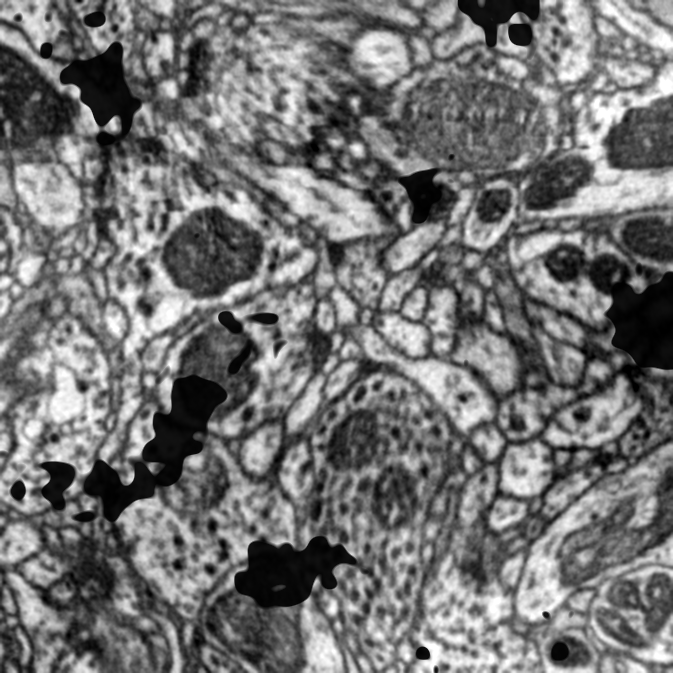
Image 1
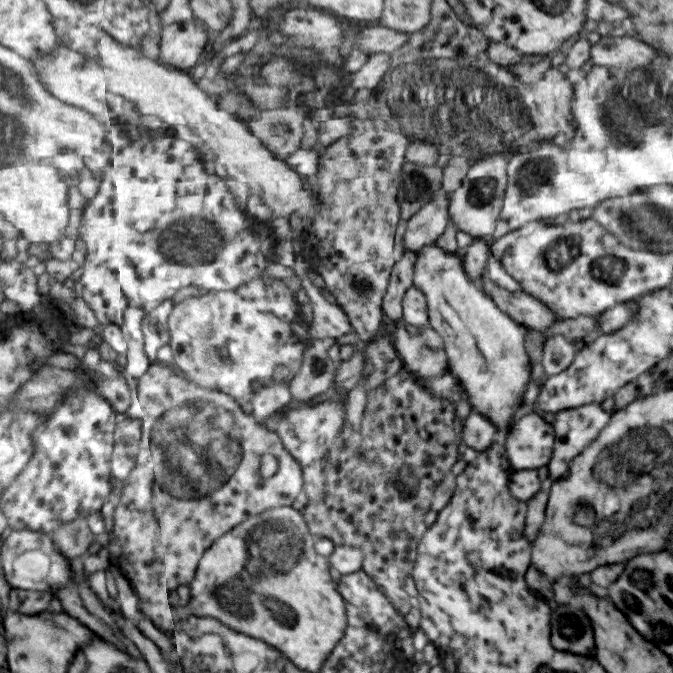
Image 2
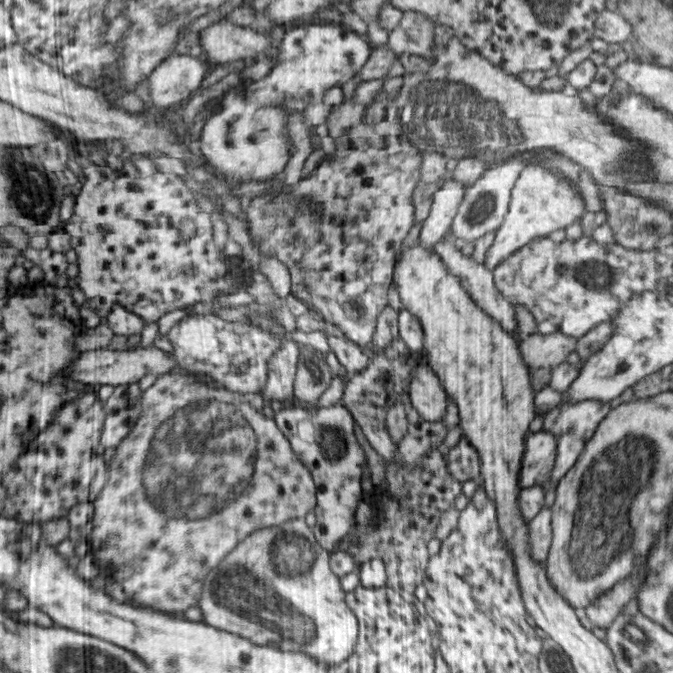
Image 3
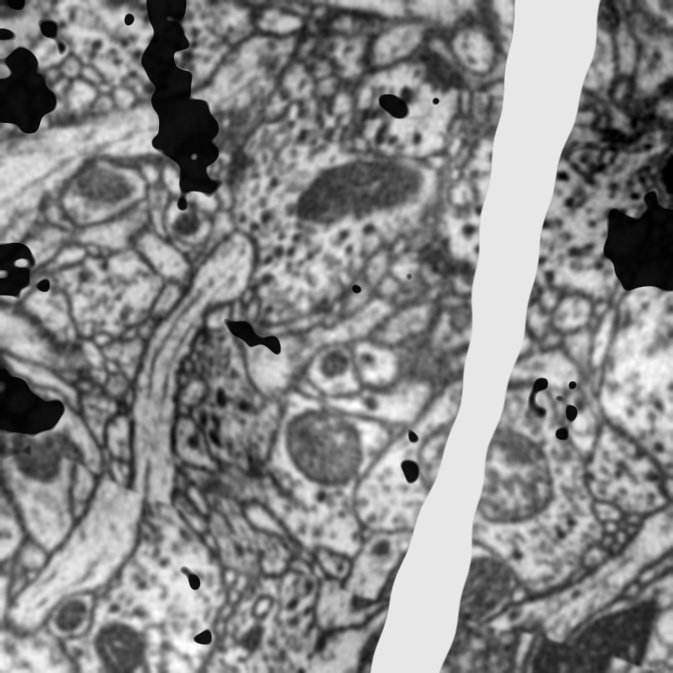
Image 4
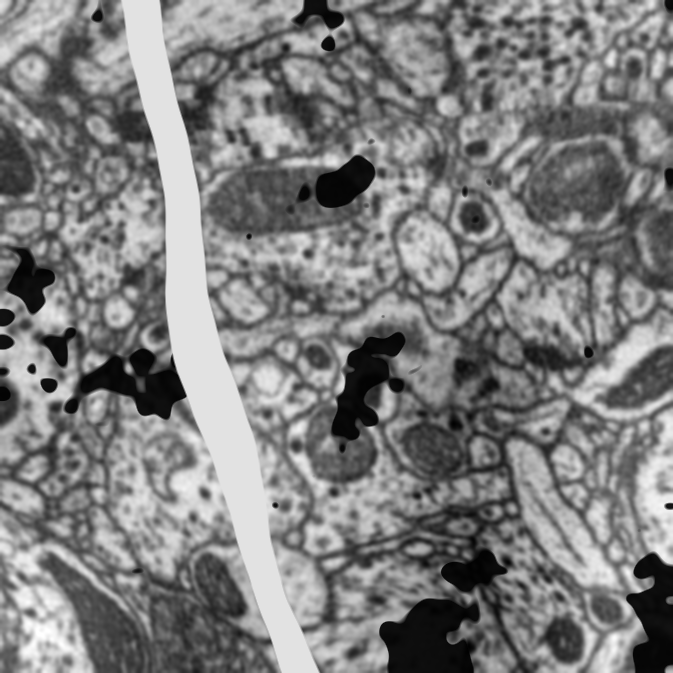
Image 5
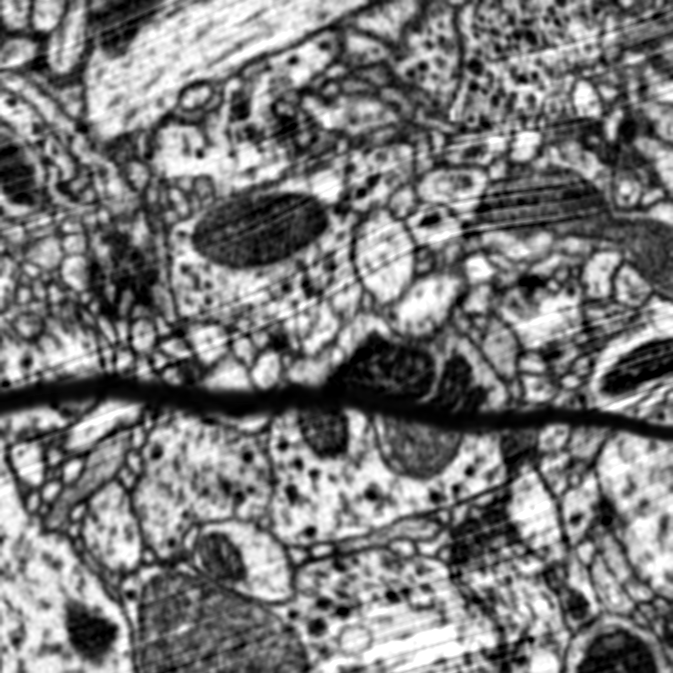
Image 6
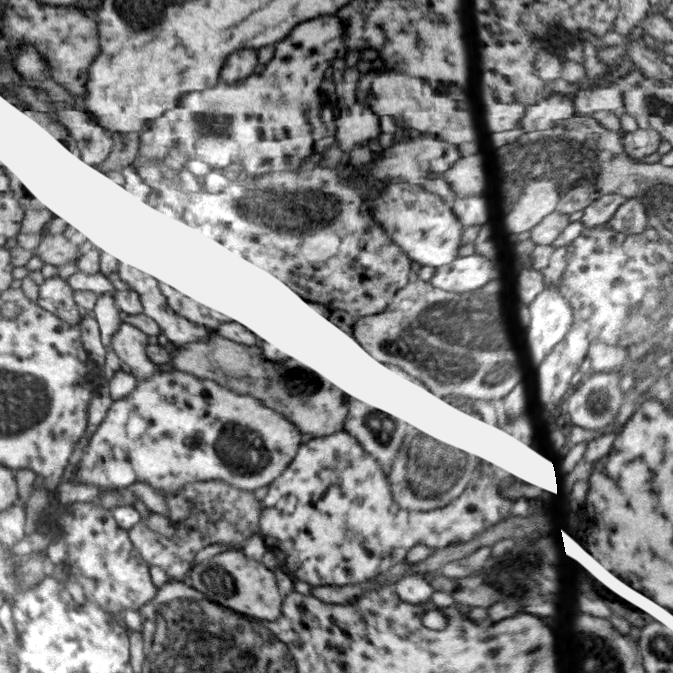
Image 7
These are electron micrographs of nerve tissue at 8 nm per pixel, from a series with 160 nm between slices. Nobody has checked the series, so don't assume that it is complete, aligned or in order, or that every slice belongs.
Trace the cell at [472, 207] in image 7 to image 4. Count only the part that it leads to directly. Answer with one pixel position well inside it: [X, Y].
[181, 222]

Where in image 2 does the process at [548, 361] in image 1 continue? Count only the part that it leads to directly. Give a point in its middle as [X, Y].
[557, 353]

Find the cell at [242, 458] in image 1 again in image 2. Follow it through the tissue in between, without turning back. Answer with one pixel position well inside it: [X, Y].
[269, 401]

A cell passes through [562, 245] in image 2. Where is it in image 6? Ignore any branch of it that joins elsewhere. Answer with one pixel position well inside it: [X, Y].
[543, 318]

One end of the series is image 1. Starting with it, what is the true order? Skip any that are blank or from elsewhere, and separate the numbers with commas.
1, 2, 3, 4, 5, 6, 7

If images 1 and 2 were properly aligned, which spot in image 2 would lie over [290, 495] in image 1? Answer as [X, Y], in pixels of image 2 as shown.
[297, 469]

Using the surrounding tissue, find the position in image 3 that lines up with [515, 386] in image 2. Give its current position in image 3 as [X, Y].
[511, 405]

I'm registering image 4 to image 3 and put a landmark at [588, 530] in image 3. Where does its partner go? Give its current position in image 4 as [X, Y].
[50, 488]

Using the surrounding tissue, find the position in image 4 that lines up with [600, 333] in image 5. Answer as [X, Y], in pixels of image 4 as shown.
[66, 303]

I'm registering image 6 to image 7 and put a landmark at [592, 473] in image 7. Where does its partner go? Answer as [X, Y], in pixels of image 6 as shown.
[609, 458]

